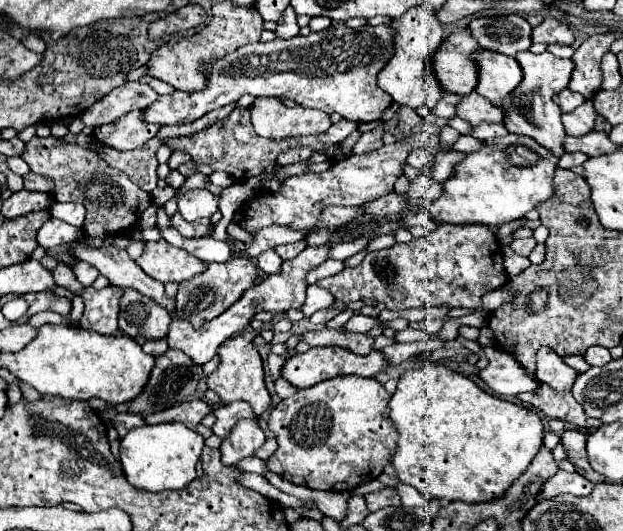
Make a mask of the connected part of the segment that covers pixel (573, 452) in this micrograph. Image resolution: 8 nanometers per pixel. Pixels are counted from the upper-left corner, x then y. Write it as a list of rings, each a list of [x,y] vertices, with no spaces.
[[[565,430],[561,436],[563,448],[567,452],[567,458],[575,464],[575,470],[579,474],[583,474],[585,478],[589,478],[591,482],[601,482],[603,478],[589,466],[589,458],[587,458],[587,450],[585,450],[585,442],[587,436],[581,430]]]

